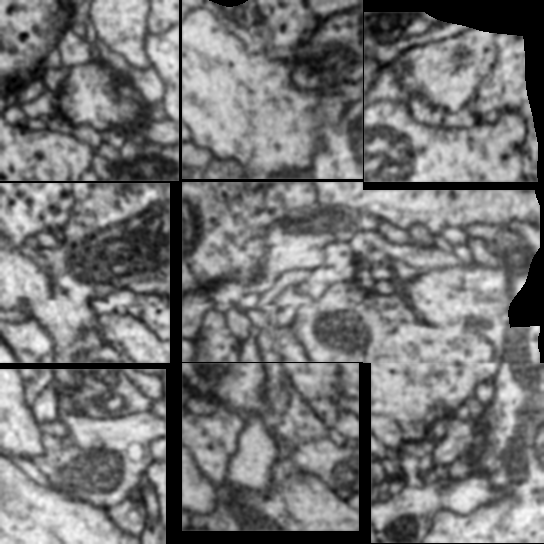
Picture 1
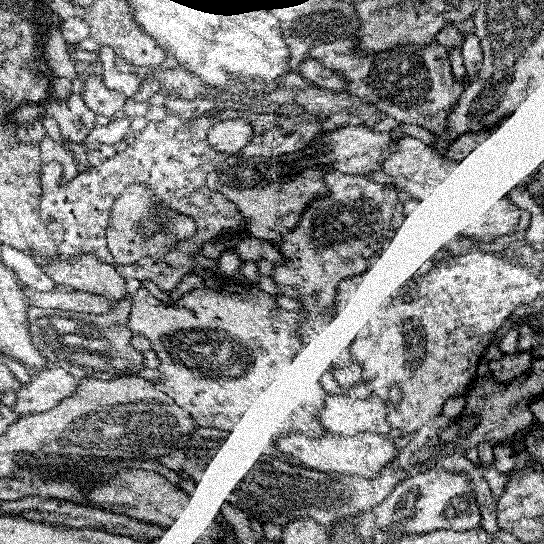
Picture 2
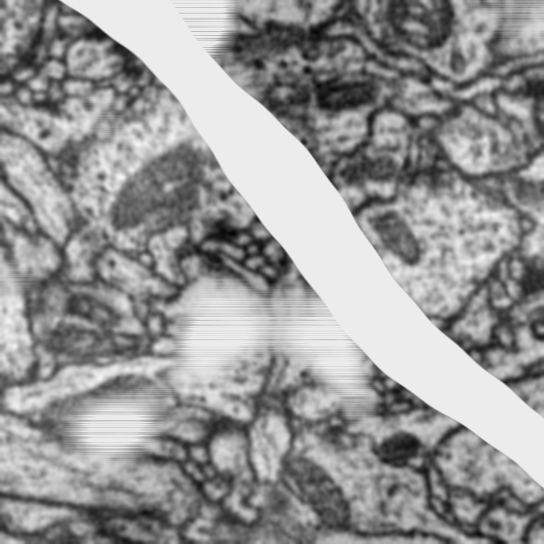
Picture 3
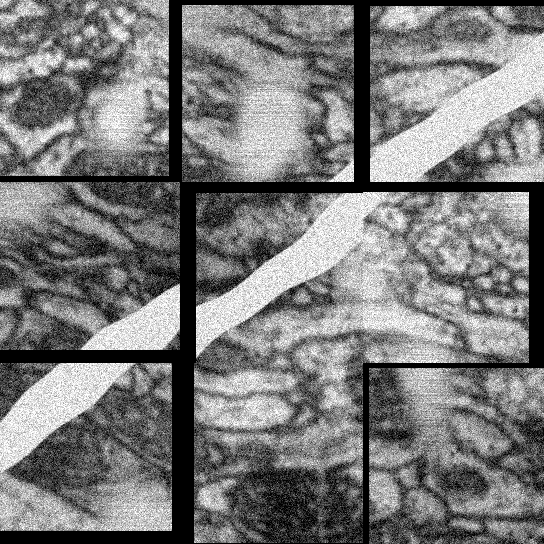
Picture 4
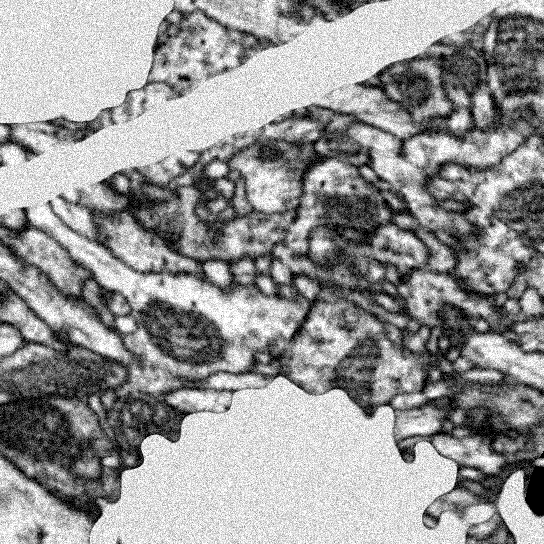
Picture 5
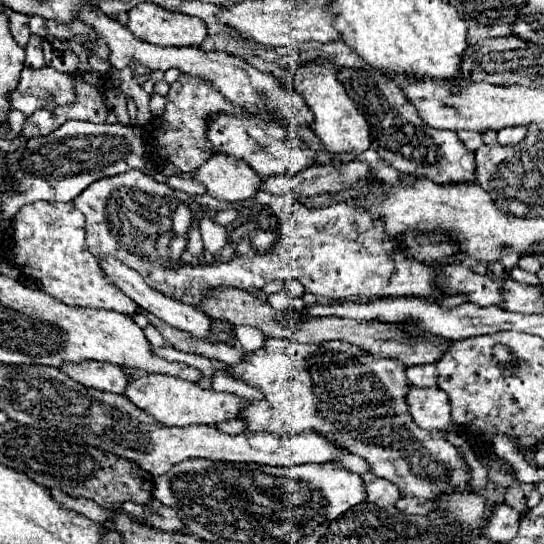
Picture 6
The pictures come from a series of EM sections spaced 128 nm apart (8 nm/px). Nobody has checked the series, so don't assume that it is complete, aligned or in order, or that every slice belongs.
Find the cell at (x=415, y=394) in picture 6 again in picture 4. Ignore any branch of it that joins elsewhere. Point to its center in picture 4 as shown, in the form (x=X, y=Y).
(x=489, y=441)

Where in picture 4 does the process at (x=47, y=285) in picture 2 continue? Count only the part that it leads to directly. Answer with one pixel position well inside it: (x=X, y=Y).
(x=85, y=222)

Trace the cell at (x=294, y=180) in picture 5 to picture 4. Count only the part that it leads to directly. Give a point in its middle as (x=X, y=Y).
(x=215, y=136)

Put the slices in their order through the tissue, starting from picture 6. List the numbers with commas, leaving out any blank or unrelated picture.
6, 4, 5, 2, 3, 1

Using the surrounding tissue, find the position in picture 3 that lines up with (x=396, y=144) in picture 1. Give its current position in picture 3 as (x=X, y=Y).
(x=435, y=3)

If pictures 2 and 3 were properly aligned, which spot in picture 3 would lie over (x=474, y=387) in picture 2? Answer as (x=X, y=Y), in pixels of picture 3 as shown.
(x=467, y=307)

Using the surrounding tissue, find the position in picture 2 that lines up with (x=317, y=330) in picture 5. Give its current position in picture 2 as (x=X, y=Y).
(x=362, y=345)

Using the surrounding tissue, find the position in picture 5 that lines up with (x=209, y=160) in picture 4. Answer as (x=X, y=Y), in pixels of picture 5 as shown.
(x=237, y=194)

